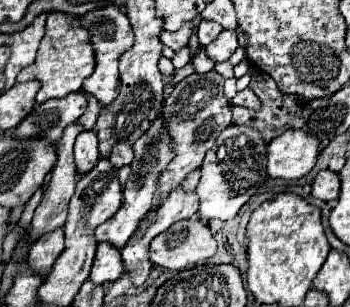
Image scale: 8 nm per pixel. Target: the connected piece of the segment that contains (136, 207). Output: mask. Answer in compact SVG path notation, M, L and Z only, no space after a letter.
M157 118L157 122L153 122L153 126L133 144L135 160L131 164L133 170L131 170L131 176L123 190L123 194L125 194L123 206L117 210L117 214L113 218L109 218L101 226L97 226L97 230L95 230L97 242L107 242L121 250L127 244L127 240L135 234L137 222L143 218L145 210L149 210L149 206L153 206L157 170L161 170L161 166L165 166L165 162L169 162L169 158L173 158L173 152L169 150L169 138L165 138L165 130L161 130L161 126L163 126L163 122L161 122L161 118Z

